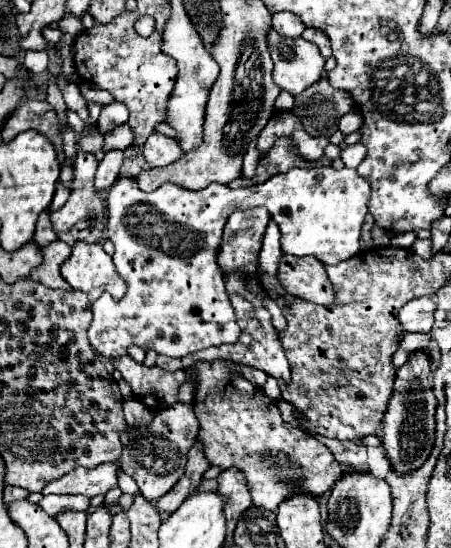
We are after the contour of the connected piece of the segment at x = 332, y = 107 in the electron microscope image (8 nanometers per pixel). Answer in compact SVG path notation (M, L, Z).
M320 78L314 86L308 86L296 96L294 114L298 116L302 128L310 136L332 136L338 130L338 122L344 114L354 108L350 94L344 90L334 90L328 78Z

